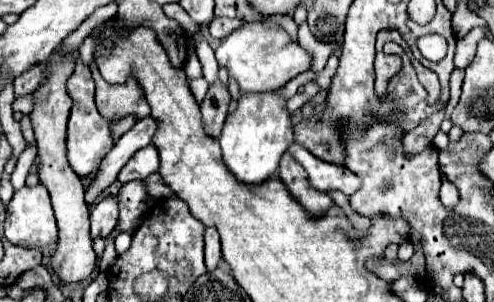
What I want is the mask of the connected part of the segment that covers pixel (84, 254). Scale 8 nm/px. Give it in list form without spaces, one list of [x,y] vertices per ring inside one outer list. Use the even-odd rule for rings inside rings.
[[[55,51],[47,63],[49,77],[47,81],[35,91],[37,101],[33,107],[31,123],[35,129],[35,139],[37,139],[37,149],[39,149],[39,177],[41,183],[49,189],[51,203],[55,209],[57,217],[57,227],[59,227],[59,237],[57,237],[57,249],[51,255],[51,267],[57,273],[57,277],[65,283],[79,283],[83,279],[89,279],[95,271],[95,251],[93,251],[93,239],[89,235],[89,209],[83,201],[85,187],[81,185],[79,175],[71,169],[67,161],[67,119],[71,111],[71,97],[67,95],[65,83],[75,67],[75,57],[73,55],[61,55]]]

